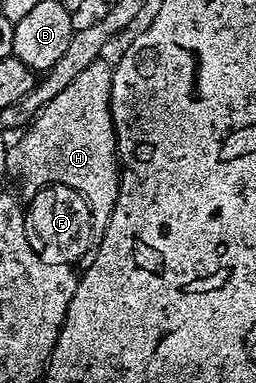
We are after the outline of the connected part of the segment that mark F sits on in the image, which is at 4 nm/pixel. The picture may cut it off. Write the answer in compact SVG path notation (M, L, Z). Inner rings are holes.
M58 183L41 187L34 194L24 210L25 236L28 238L29 246L44 264L75 265L86 252L87 232L90 232L90 206L86 198L78 190Z

